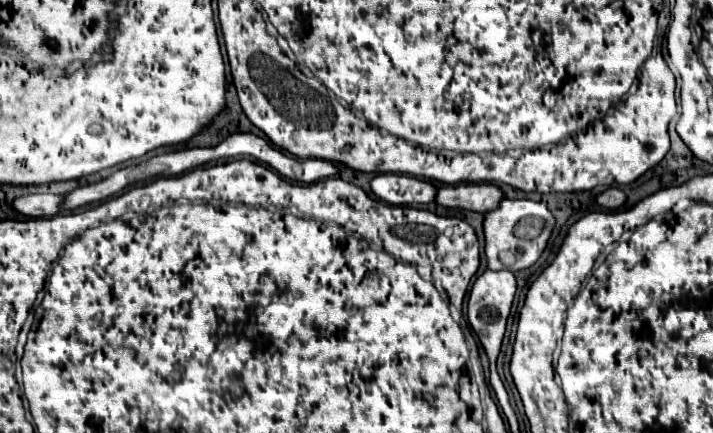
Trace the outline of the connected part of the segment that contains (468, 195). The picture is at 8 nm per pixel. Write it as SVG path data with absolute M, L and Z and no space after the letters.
M476 183L476 185L442 185L436 201L444 207L458 207L468 211L488 213L500 205L504 193L498 185Z

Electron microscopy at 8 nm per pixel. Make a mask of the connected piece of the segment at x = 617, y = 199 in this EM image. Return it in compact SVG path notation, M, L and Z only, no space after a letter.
M610 187L610 189L606 189L604 193L600 193L596 197L598 205L602 205L606 209L618 209L618 207L624 205L626 199L628 199L628 195L622 189L618 189L618 187Z

